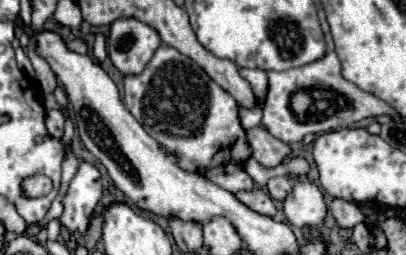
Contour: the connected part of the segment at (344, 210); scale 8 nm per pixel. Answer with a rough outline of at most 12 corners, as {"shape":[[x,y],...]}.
{"shape":[[333,200],[329,212],[341,228],[365,220],[353,202]]}

